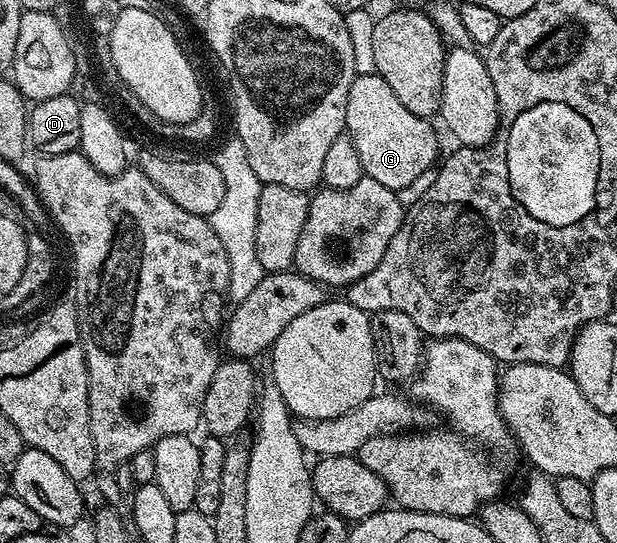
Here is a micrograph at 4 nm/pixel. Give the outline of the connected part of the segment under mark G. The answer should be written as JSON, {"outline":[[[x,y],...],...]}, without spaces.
{"outline":[[[376,74],[353,77],[347,94],[345,132],[359,154],[365,175],[375,182],[394,190],[406,188],[419,174],[430,171],[438,163],[437,132],[429,123],[426,117],[411,114],[395,98],[395,90],[387,86],[383,77]]]}

